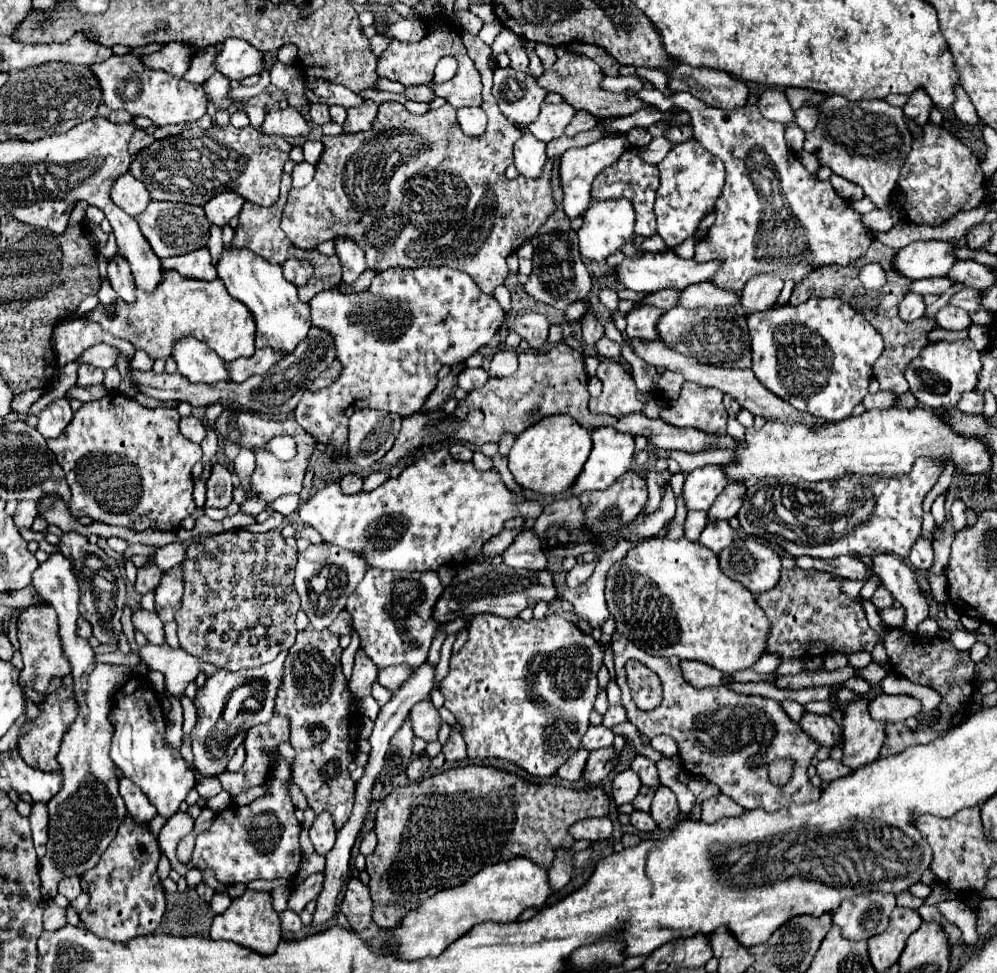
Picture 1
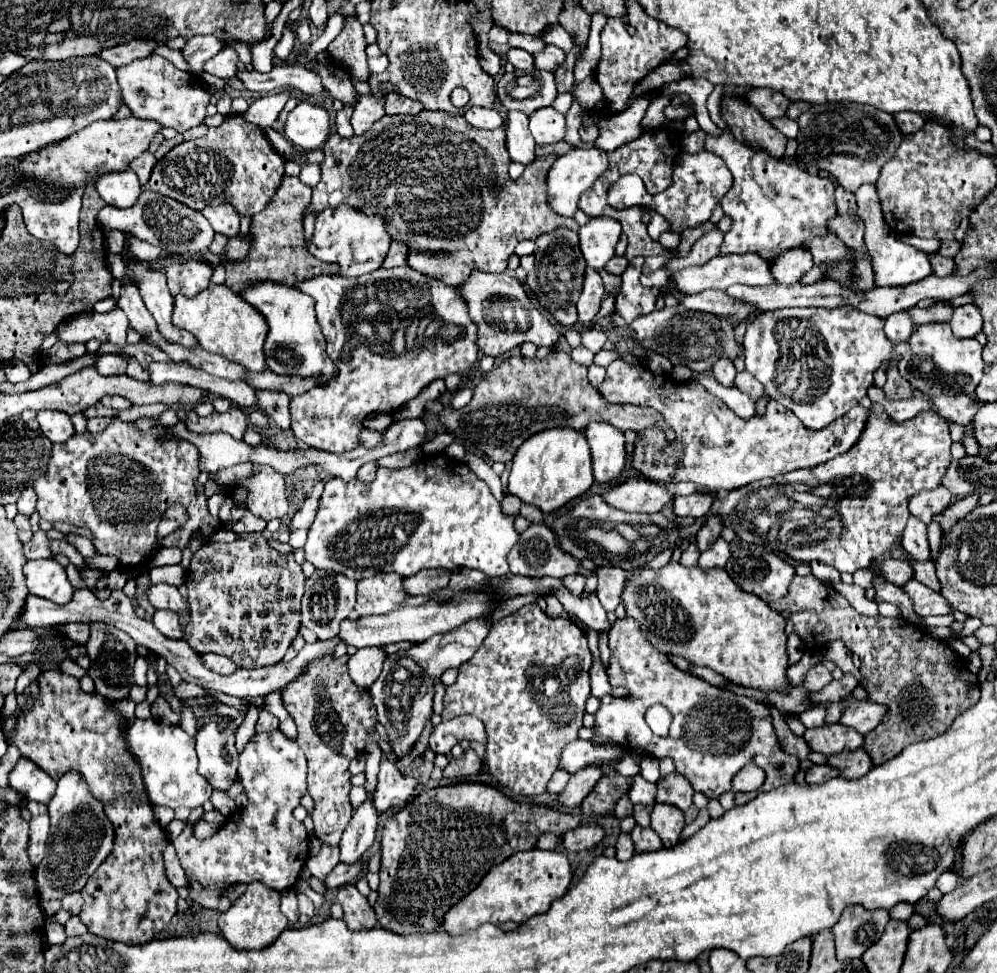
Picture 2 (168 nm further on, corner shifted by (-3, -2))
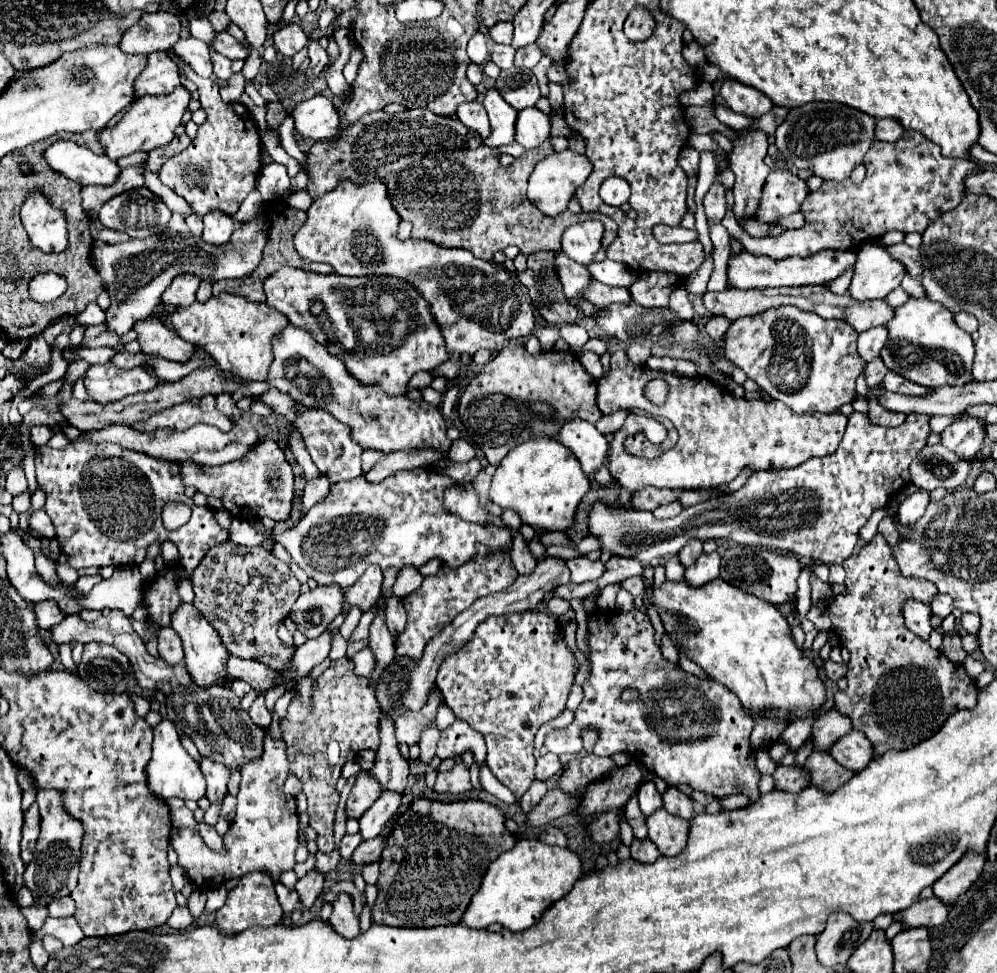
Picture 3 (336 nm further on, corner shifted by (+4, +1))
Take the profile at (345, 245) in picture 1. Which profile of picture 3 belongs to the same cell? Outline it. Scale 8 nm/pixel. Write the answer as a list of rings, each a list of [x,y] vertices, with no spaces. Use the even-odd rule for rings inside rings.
[[[373,178],[361,184],[355,184],[353,180],[343,180],[337,184],[335,190],[327,192],[325,196],[317,198],[311,208],[307,210],[307,222],[295,236],[295,248],[305,260],[313,262],[325,262],[331,264],[333,270],[341,276],[395,276],[405,282],[409,282],[417,292],[425,298],[435,324],[441,328],[441,336],[445,340],[445,348],[449,352],[449,358],[431,370],[433,376],[443,376],[449,382],[457,382],[461,376],[461,356],[463,354],[475,354],[481,348],[503,348],[509,340],[525,340],[533,334],[535,318],[533,318],[533,304],[529,304],[529,296],[521,292],[521,284],[517,284],[517,278],[509,274],[503,266],[479,260],[471,252],[463,248],[443,248],[431,240],[399,240],[397,228],[399,228],[399,214],[395,212],[387,186],[381,178]],[[453,278],[463,278],[465,286],[459,286],[453,290]]]

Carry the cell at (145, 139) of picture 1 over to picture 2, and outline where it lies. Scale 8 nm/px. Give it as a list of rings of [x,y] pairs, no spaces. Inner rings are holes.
[[[144,151],[144,153],[140,153],[140,155],[130,163],[130,169],[138,175],[140,183],[146,183],[146,181],[148,181],[148,175],[150,175],[152,169],[154,169],[154,165],[156,165],[154,153]]]

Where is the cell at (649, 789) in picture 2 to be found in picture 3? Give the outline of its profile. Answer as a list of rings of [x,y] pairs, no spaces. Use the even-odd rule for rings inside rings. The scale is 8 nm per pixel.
[[[645,782],[645,784],[641,784],[639,790],[637,790],[637,798],[639,798],[641,812],[643,812],[645,816],[651,816],[653,812],[657,812],[657,810],[663,808],[661,792],[655,788],[653,782]]]

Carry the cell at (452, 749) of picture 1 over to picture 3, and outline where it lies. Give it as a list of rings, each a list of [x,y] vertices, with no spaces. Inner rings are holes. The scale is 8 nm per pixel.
[[[457,762],[451,772],[439,772],[435,782],[435,792],[451,792],[451,794],[465,794],[471,790],[469,770],[463,762]]]

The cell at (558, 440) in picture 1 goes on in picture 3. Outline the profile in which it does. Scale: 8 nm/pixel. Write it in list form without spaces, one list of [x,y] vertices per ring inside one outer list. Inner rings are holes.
[[[537,438],[519,444],[501,460],[491,480],[489,496],[493,504],[515,510],[525,524],[535,528],[535,532],[565,532],[575,524],[577,508],[589,488],[591,478],[581,472],[581,466],[563,444]]]

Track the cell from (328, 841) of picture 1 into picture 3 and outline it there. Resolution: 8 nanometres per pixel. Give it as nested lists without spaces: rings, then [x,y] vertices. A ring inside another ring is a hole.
[[[311,870],[305,878],[301,878],[297,884],[295,884],[295,890],[299,892],[299,904],[309,910],[313,908],[315,900],[319,898],[321,890],[323,890],[323,882],[325,878],[321,874],[317,874],[315,870]]]

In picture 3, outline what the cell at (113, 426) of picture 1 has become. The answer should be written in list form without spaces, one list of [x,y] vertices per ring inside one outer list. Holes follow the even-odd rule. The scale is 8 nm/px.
[[[75,440],[63,450],[53,450],[49,446],[35,448],[35,464],[37,464],[37,484],[47,494],[45,510],[53,520],[57,542],[63,554],[67,554],[67,564],[75,570],[87,566],[123,566],[123,564],[141,564],[147,554],[147,546],[153,540],[171,540],[181,554],[181,564],[188,577],[199,566],[199,562],[206,555],[209,548],[225,542],[229,538],[227,530],[223,530],[217,520],[213,508],[199,508],[193,504],[191,498],[185,496],[185,484],[181,484],[181,472],[177,472],[175,462],[157,460],[143,452],[125,450],[117,444],[89,444],[85,440]],[[167,502],[183,502],[187,504],[193,514],[189,524],[181,526],[179,530],[165,530],[161,524],[161,510]]]

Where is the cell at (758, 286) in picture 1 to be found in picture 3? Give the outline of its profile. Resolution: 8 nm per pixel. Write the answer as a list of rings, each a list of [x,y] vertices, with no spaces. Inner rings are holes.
[[[903,132],[903,136],[897,142],[873,142],[869,152],[863,158],[867,176],[861,184],[855,184],[851,178],[845,182],[823,182],[819,190],[809,192],[805,202],[801,204],[801,212],[805,216],[805,224],[795,230],[783,230],[779,236],[766,236],[755,238],[747,234],[734,217],[732,207],[728,206],[722,220],[723,226],[735,240],[743,244],[749,254],[765,254],[775,260],[783,260],[789,256],[807,258],[827,248],[837,250],[849,250],[853,246],[859,246],[863,242],[879,242],[885,232],[889,230],[901,230],[901,232],[923,232],[925,224],[929,220],[935,220],[947,210],[953,210],[963,200],[963,180],[967,174],[981,170],[979,164],[973,160],[949,160],[941,154],[941,148],[937,144],[929,144],[929,140],[923,140],[919,132]]]

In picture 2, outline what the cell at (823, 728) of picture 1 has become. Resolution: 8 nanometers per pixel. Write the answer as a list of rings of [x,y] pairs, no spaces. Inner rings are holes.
[[[824,723],[822,727],[806,729],[804,739],[812,747],[812,751],[824,753],[824,755],[836,755],[846,749],[846,733],[850,727],[844,727],[842,723]]]

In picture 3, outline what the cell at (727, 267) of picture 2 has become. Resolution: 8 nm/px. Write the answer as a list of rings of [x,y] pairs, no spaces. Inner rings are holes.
[[[825,250],[807,258],[785,258],[773,260],[767,256],[753,256],[749,252],[741,252],[729,258],[729,278],[727,282],[733,288],[779,288],[779,286],[805,286],[805,284],[829,284],[839,278],[845,270],[853,268],[857,262],[855,250]]]

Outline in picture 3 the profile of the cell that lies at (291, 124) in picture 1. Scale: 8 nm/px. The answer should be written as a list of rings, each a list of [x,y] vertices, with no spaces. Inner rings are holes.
[[[317,94],[301,104],[297,104],[291,112],[295,120],[295,130],[303,138],[313,138],[313,140],[331,140],[339,134],[339,112],[335,110],[333,102]]]

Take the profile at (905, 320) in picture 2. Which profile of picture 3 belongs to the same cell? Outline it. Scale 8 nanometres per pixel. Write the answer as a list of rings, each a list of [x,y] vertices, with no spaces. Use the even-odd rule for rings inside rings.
[[[885,326],[881,328],[871,328],[871,330],[865,330],[859,334],[859,340],[857,340],[857,352],[859,356],[865,360],[865,362],[871,362],[879,356],[881,348],[885,346],[885,338],[887,338],[887,332],[885,332]]]

